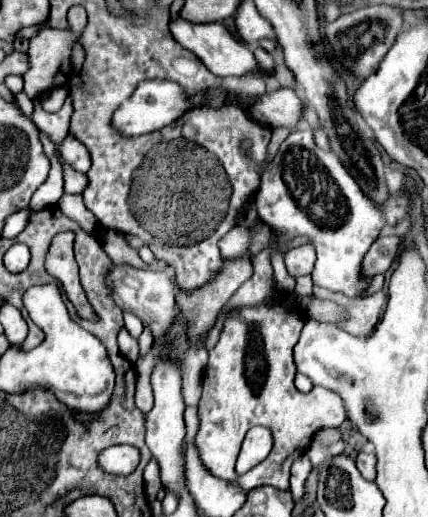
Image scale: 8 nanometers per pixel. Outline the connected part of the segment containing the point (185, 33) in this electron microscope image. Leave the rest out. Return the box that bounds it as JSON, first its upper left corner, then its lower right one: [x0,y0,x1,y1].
[170,19,260,77]

